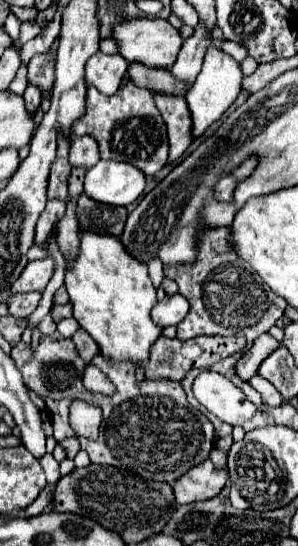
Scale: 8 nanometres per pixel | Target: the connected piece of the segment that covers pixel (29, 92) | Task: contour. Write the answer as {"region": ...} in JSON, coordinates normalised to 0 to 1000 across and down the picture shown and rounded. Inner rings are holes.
{"region":[[[87,159],[87,167],[81,167],[81,189],[87,189],[87,203],[101,211],[134,196],[134,181],[141,181],[141,174],[134,174],[134,167],[121,159]]]}

